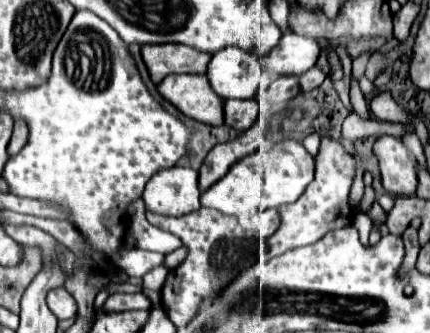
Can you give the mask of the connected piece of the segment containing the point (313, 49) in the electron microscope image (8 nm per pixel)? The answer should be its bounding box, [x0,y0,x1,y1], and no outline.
[265,32,321,76]

